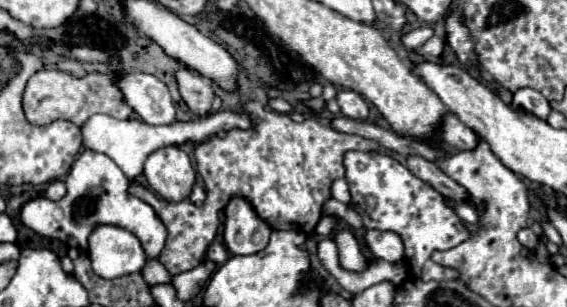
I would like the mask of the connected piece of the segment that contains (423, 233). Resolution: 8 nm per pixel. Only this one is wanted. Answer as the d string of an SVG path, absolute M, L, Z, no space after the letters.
M349 150L343 156L343 164L345 180L351 192L349 206L361 216L365 228L391 230L401 236L405 244L405 262L409 274L423 282L459 280L459 274L455 270L431 262L431 254L435 250L449 250L471 238L463 220L447 204L443 194L439 194L431 184L417 178L395 158L381 152Z

